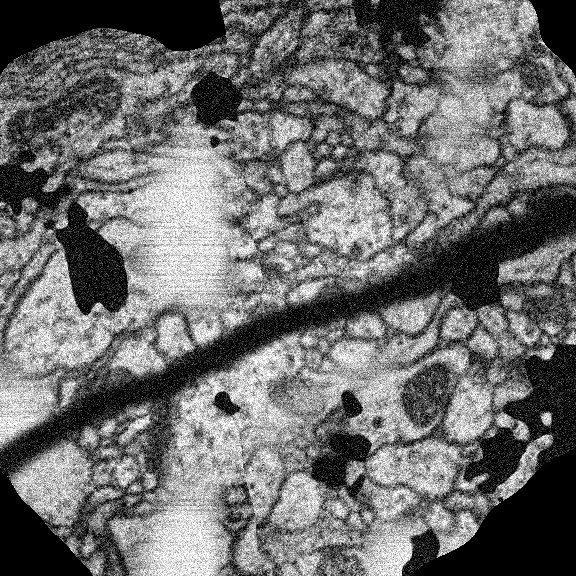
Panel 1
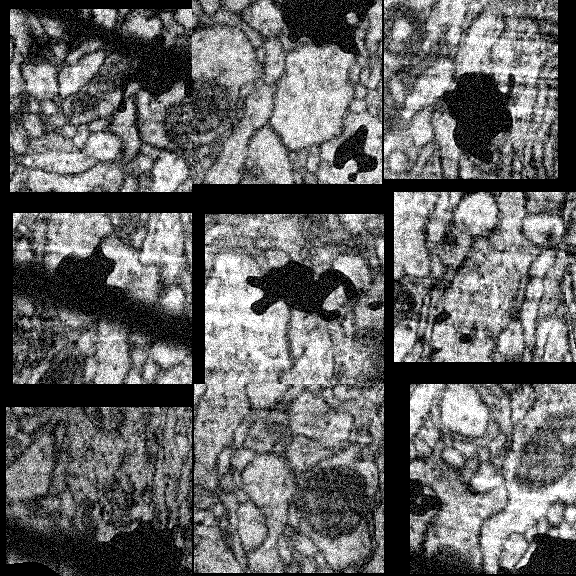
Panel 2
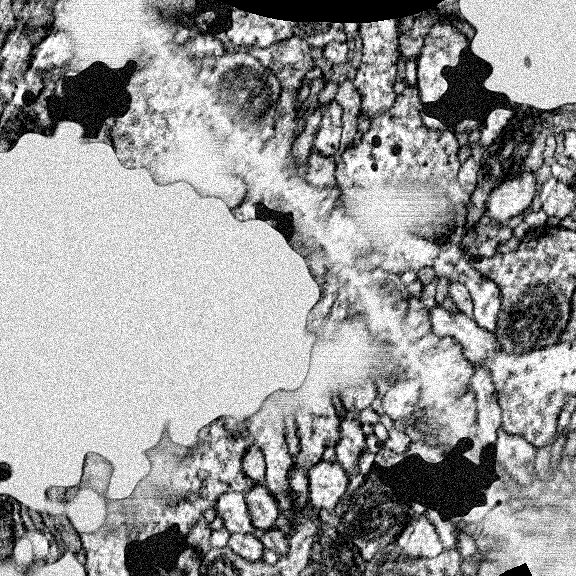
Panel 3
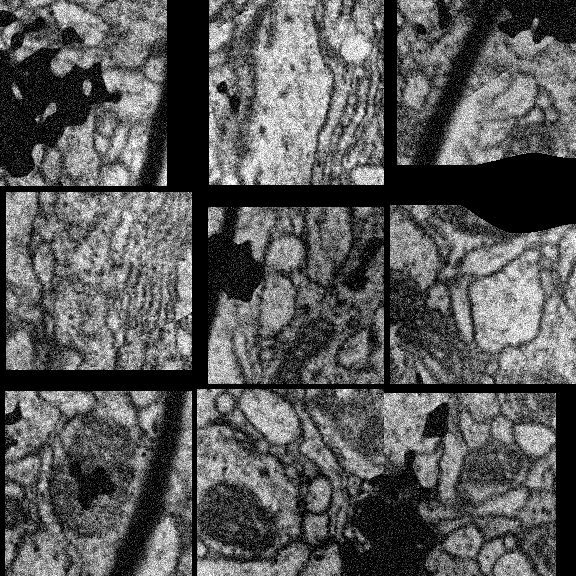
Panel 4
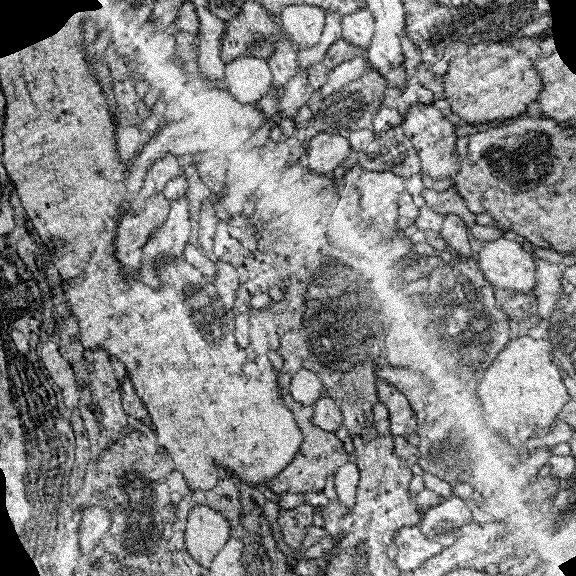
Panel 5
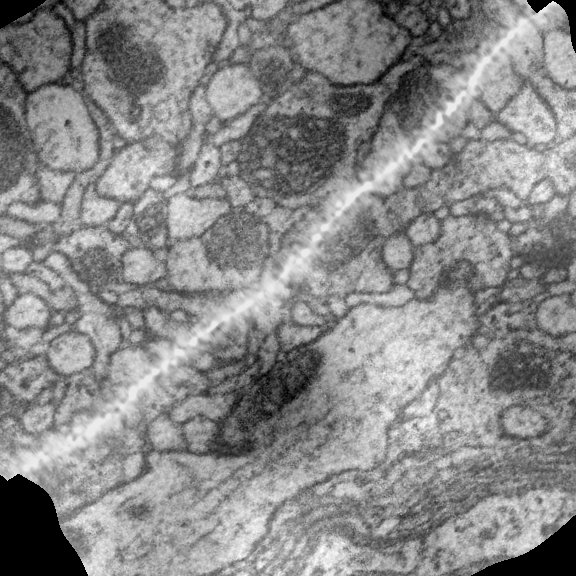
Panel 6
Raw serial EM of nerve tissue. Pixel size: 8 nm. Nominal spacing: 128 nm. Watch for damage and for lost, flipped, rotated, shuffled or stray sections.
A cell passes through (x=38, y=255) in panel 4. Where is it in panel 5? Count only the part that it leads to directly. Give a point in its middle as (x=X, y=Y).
(x=132, y=405)

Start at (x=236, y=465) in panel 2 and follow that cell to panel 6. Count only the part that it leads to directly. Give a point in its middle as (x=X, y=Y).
(x=480, y=116)

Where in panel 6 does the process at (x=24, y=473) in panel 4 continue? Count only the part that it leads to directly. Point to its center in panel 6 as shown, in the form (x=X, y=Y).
(x=239, y=195)

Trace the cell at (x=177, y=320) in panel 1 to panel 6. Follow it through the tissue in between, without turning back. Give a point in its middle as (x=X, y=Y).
(x=424, y=229)

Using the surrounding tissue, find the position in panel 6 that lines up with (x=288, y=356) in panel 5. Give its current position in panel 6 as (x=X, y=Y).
(x=370, y=285)

